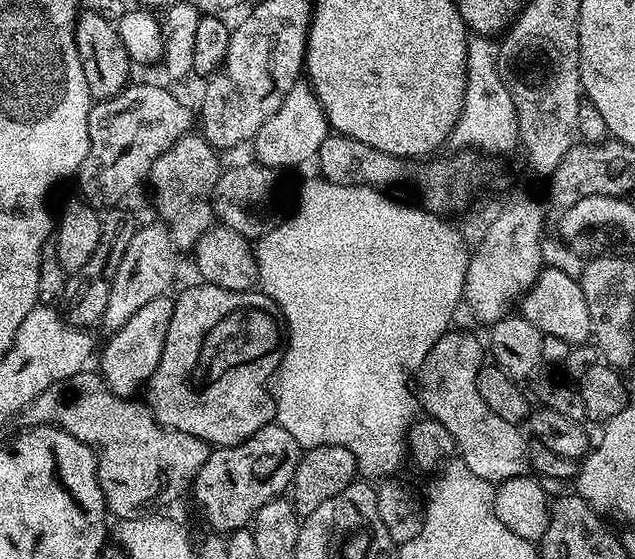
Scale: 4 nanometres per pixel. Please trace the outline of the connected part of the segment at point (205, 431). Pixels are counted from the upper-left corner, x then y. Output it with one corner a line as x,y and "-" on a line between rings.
198,284
174,298
169,335
165,335
161,359
146,383
145,404
166,429
188,433
212,447
240,445
247,437
254,435
256,426
242,425
239,421
263,423
275,415
274,404
268,401
268,386
266,389
263,384
274,378
283,358
287,340
283,314
279,312
279,306
262,291
238,293
216,285

